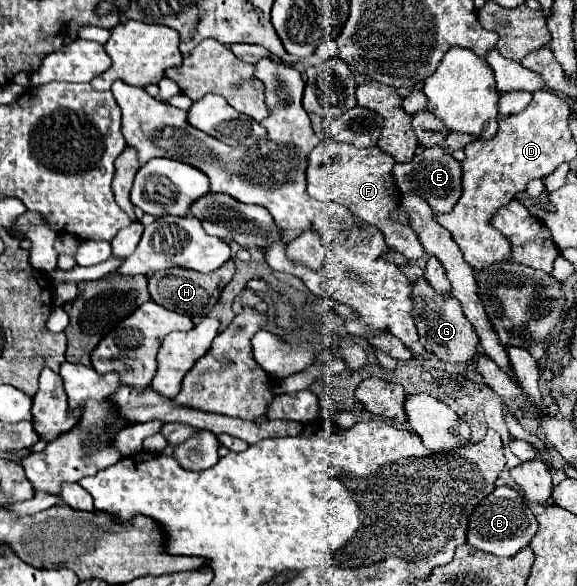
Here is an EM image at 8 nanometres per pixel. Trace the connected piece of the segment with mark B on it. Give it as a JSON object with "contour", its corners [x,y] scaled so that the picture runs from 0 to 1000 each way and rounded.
{"contour":[[[858,831],[854,841],[834,852],[834,862],[816,879],[813,903],[809,903],[809,927],[830,940],[861,947],[861,951],[886,951],[899,937],[913,933],[931,906],[931,886],[920,875],[917,862],[906,848],[886,831]]]}

